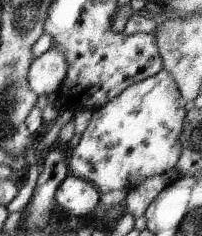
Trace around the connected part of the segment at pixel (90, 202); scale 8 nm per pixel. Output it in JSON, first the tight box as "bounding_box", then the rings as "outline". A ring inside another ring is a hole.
{"bounding_box":[56,174,99,216],"outline":[[[69,174],[56,190],[56,202],[69,216],[88,216],[98,205],[99,194],[91,182]]]}

